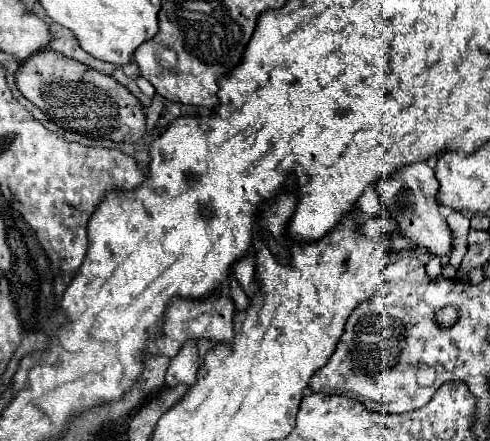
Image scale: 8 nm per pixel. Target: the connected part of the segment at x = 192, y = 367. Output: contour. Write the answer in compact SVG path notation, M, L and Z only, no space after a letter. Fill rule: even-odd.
M185 344L185 348L181 348L181 352L171 360L167 374L165 374L165 382L169 388L177 386L177 384L187 384L193 386L197 382L197 346L195 344Z

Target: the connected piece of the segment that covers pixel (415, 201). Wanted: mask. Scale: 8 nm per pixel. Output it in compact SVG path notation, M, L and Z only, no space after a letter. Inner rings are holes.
M425 162L409 164L409 168L401 168L401 172L385 176L385 180L377 184L377 190L385 210L397 222L401 236L405 236L411 244L425 246L433 256L449 258L453 254L453 232L439 212L437 204L439 182L435 178L435 172Z

